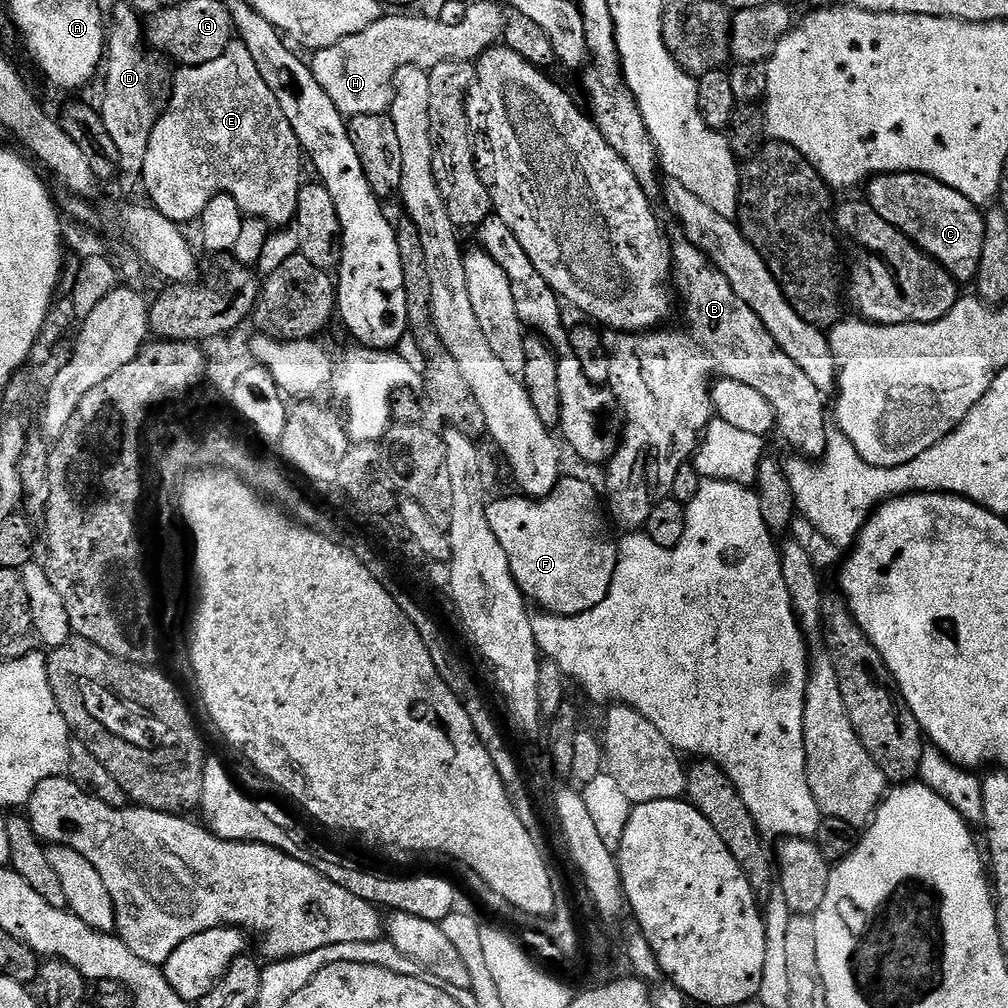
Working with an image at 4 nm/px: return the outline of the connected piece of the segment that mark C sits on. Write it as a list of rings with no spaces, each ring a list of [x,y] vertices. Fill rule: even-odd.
[[[885,172],[867,181],[866,202],[890,226],[910,238],[926,255],[946,269],[957,282],[975,281],[982,258],[984,212],[966,194],[958,194],[946,182],[921,172]]]

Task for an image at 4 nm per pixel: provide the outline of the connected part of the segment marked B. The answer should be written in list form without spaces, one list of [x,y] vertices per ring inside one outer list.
[[[687,238],[681,239],[681,244],[676,242],[672,246],[672,267],[675,287],[679,295],[681,292],[688,299],[688,332],[649,330],[637,334],[609,331],[604,336],[604,346],[610,358],[608,384],[618,398],[626,421],[620,449],[606,465],[609,492],[606,508],[615,523],[617,520],[622,527],[628,528],[624,530],[643,529],[654,506],[671,497],[674,474],[693,459],[705,428],[714,419],[710,387],[713,378],[737,380],[746,386],[754,386],[754,390],[774,406],[777,421],[781,425],[792,424],[792,444],[800,448],[801,457],[819,458],[828,448],[830,416],[824,413],[825,393],[820,392],[818,386],[810,382],[810,377],[782,351],[778,342],[770,338],[770,330],[766,330],[758,314],[734,294],[734,286],[730,286],[727,278],[712,265],[707,254]]]

